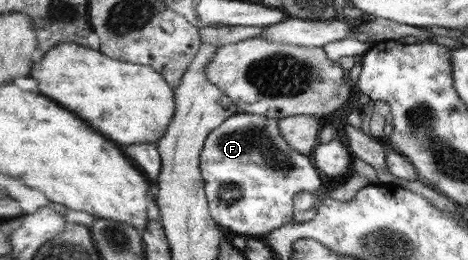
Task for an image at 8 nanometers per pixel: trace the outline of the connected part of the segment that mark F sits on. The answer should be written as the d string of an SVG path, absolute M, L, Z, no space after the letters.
M238 111L221 122L205 141L200 155L200 170L205 181L208 205L213 219L228 234L248 237L265 236L280 229L293 218L293 204L301 192L309 191L319 195L327 187L327 180L312 162L312 157L293 150L280 132L279 120L261 114L247 114Z

